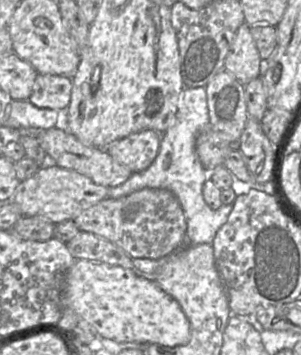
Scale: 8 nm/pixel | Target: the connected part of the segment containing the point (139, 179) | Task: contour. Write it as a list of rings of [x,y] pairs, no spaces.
[[[185,87],[180,93],[175,120],[172,125],[161,134],[159,152],[152,164],[145,170],[134,172],[122,184],[109,187],[108,197],[120,198],[144,188],[160,188],[170,190],[178,199],[186,218],[186,245],[212,244],[218,230],[225,224],[233,209],[233,204],[223,204],[219,209],[211,209],[204,200],[203,186],[209,178],[209,172],[203,167],[196,153],[196,138],[210,127],[209,110],[207,104],[206,87]]]

